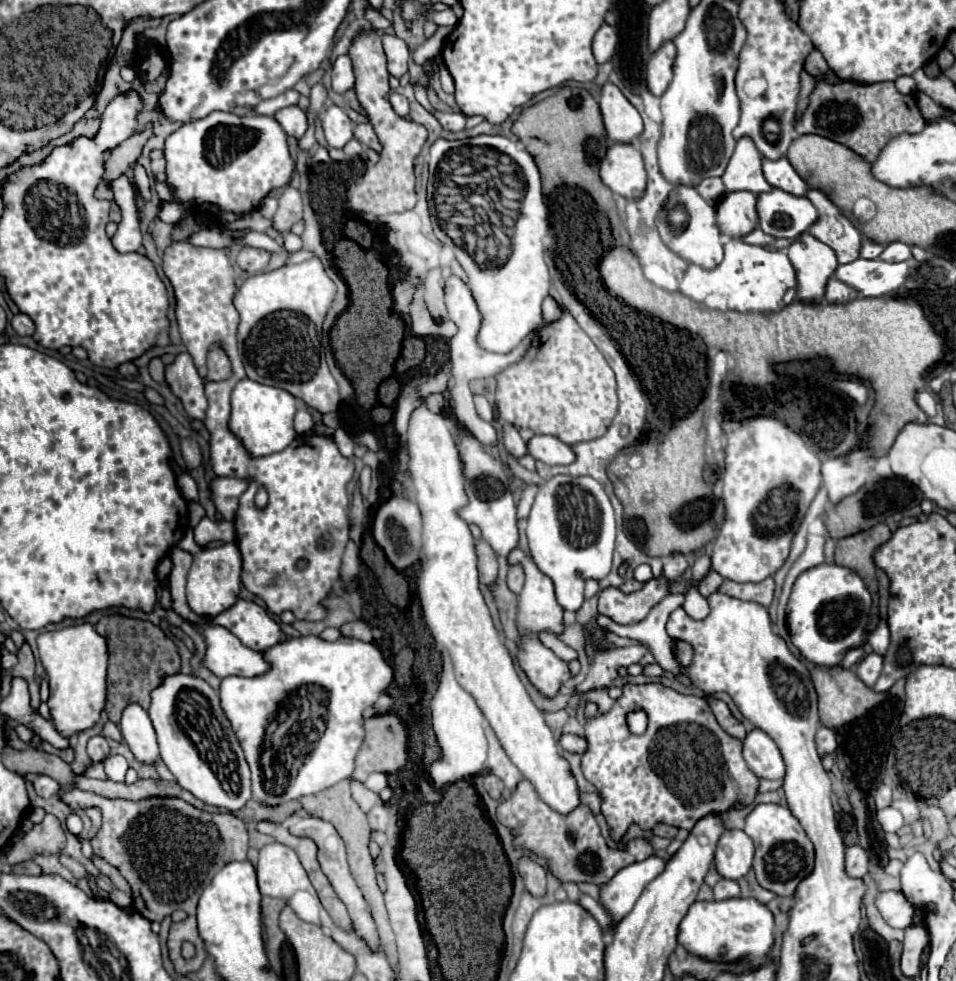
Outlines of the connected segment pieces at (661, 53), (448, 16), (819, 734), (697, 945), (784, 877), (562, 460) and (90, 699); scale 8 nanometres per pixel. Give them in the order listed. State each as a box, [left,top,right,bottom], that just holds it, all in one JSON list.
[[648,41,676,97],[432,9,458,25],[816,725,836,755],[678,899,774,961],[744,803,814,897],[528,435,574,465],[38,623,106,737]]

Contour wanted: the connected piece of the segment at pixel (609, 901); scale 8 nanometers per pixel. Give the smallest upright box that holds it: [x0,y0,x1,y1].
[600,855,664,923]

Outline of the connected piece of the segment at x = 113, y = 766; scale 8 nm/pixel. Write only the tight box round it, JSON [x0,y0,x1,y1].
[104,755,128,783]

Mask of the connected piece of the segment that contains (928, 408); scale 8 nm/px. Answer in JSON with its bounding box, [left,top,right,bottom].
[916,391,936,417]

